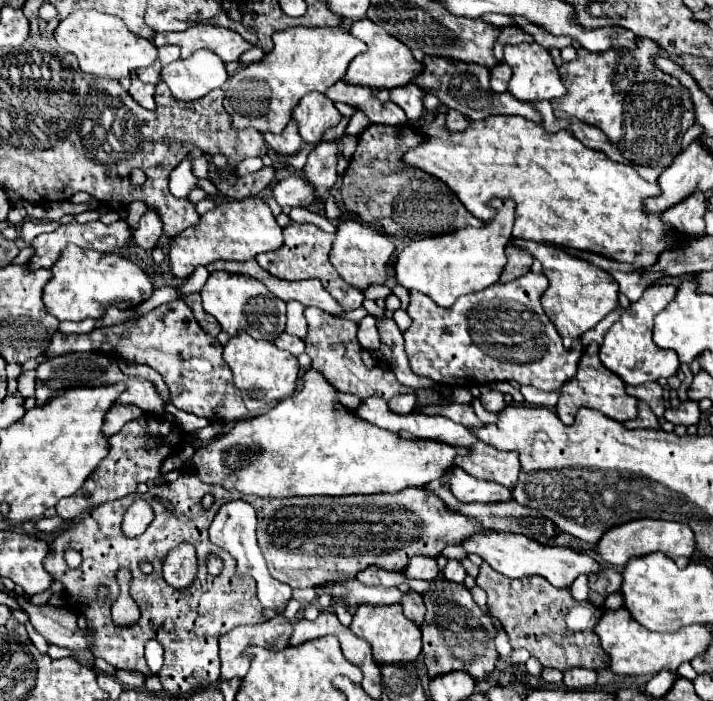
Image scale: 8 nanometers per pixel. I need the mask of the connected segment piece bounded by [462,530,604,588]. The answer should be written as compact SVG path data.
M486 530L486 534L474 534L468 540L462 542L462 548L470 554L480 556L482 560L486 560L494 570L498 570L500 574L508 576L508 578L522 578L522 576L542 576L546 578L552 586L556 588L570 588L572 582L584 574L600 574L604 570L604 564L592 560L590 556L582 554L582 552L574 552L572 548L562 548L562 546L542 546L526 536L518 536L518 534L506 534L506 532L490 532Z

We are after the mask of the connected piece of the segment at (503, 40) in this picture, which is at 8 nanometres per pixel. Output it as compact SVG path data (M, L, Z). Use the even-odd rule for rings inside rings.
M506 26L506 28L500 28L500 36L494 44L494 56L498 62L502 62L502 48L506 44L519 44L522 42L531 42L534 41L534 38L524 32L521 28L512 28L512 26Z

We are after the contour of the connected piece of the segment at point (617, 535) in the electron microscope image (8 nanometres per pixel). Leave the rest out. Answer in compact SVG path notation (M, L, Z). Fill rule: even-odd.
M640 518L640 520L632 520L618 528L610 528L608 532L604 532L602 538L596 542L594 550L596 550L596 554L600 554L604 558L604 562L608 562L616 568L626 568L630 558L644 556L650 552L662 552L662 554L674 558L676 564L684 568L690 562L690 556L694 554L696 546L694 546L694 532L690 530L688 524Z

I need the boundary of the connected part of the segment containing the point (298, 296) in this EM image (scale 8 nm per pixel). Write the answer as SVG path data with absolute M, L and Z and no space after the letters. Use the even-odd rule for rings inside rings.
M256 260L242 262L242 274L250 274L258 278L276 298L290 302L296 300L302 306L316 306L328 314L340 314L340 304L322 288L318 280L298 280L298 282L286 282L270 276L266 270L258 268Z

